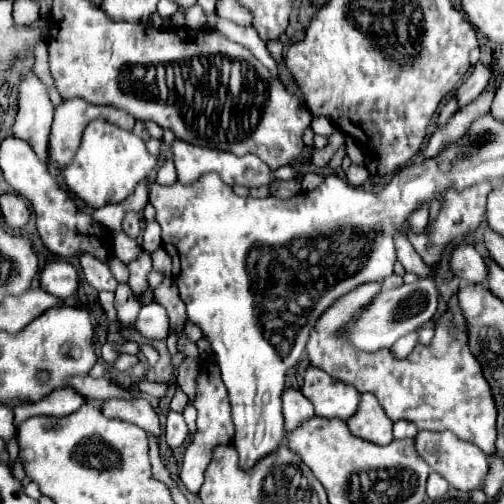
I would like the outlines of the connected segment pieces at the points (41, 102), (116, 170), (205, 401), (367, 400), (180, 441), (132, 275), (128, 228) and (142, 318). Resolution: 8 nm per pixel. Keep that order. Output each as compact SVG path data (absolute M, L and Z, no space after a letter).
M27 72L19 82L19 108L13 122L13 136L25 140L39 160L47 164L49 156L49 132L53 122L53 104L47 96L47 86L35 76L35 72Z
M99 118L87 126L81 148L75 154L73 164L65 168L63 180L65 186L85 202L85 206L101 208L109 202L123 202L155 166L157 158L147 152L145 142L139 136Z
M204 362L197 374L197 394L193 400L193 406L197 410L197 432L189 444L189 448L185 450L183 456L183 464L179 470L179 478L185 484L185 488L193 494L199 492L201 484L203 484L203 472L209 464L211 452L217 444L229 444L233 440L233 420L231 420L231 404L229 404L229 396L227 396L227 388L221 380L221 374L217 370L217 366L213 362Z
M361 394L359 410L351 420L347 420L347 426L353 436L373 444L389 444L393 440L393 422L387 418L373 394Z
M169 412L167 414L167 426L165 426L165 438L167 438L167 444L171 450L179 448L185 444L187 440L187 424L183 420L183 416L179 412Z
M147 252L139 254L135 260L127 264L129 268L129 286L135 296L141 296L149 286L147 286L147 274L153 270L151 268L151 256Z
M127 212L127 216L123 218L123 230L131 238L137 238L137 234L139 234L139 214L137 212Z
M151 302L141 306L141 312L137 316L135 328L145 336L145 338L155 338L155 340L163 340L167 338L169 332L169 318L163 306Z

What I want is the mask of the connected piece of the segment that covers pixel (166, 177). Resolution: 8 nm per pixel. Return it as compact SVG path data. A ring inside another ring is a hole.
M167 160L159 172L157 172L157 182L163 184L163 186L169 186L169 184L175 184L177 182L177 174L175 174L175 166L171 160Z

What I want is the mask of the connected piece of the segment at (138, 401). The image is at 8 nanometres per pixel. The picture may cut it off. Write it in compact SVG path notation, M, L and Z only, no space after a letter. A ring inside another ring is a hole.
M135 398L135 400L105 400L101 404L101 410L107 418L119 418L131 424L137 424L143 428L147 434L153 434L159 438L159 418L145 398Z

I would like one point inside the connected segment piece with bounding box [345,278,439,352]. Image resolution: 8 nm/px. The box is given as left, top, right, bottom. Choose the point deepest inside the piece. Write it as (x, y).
(396, 312)

